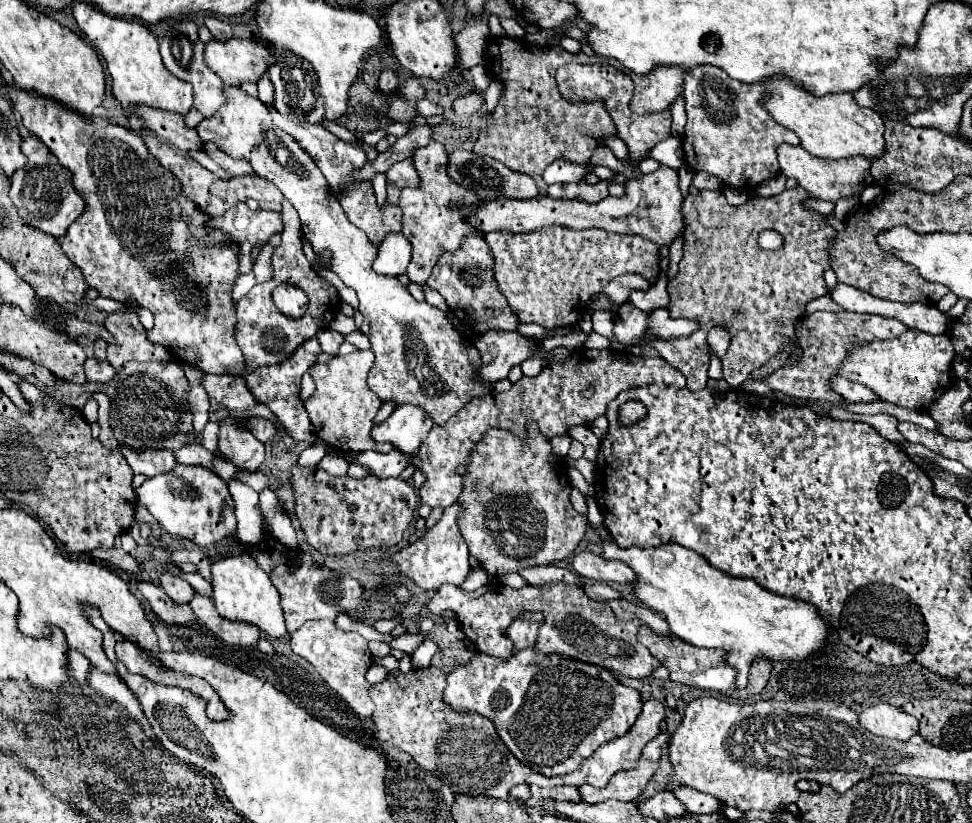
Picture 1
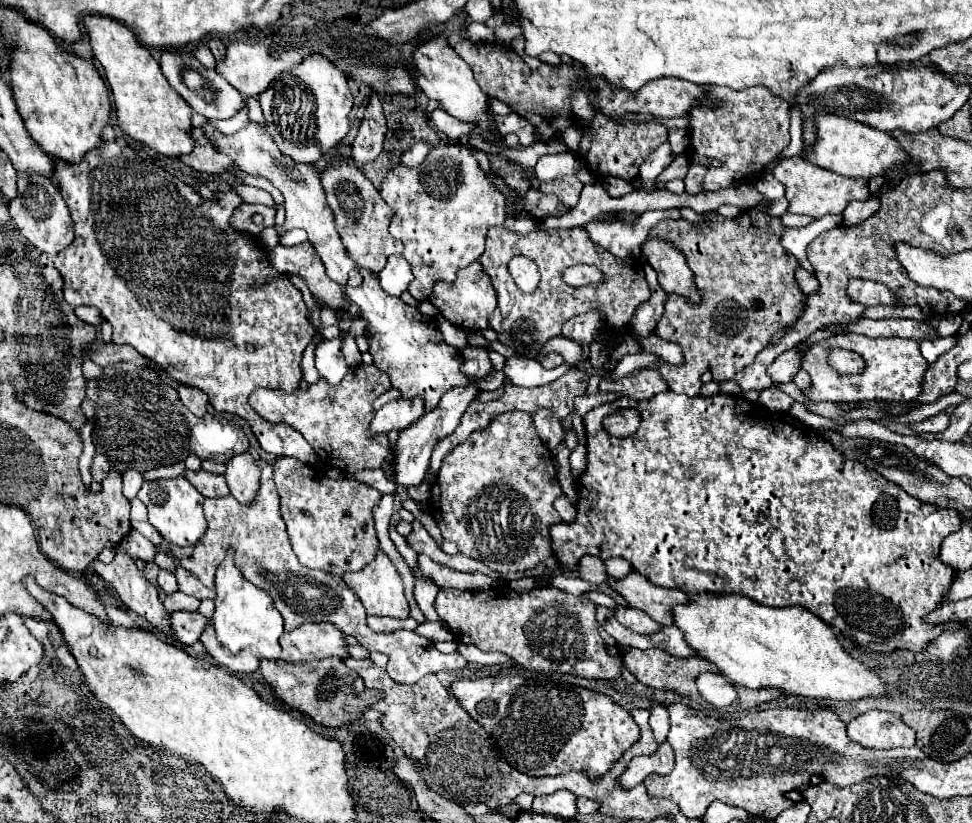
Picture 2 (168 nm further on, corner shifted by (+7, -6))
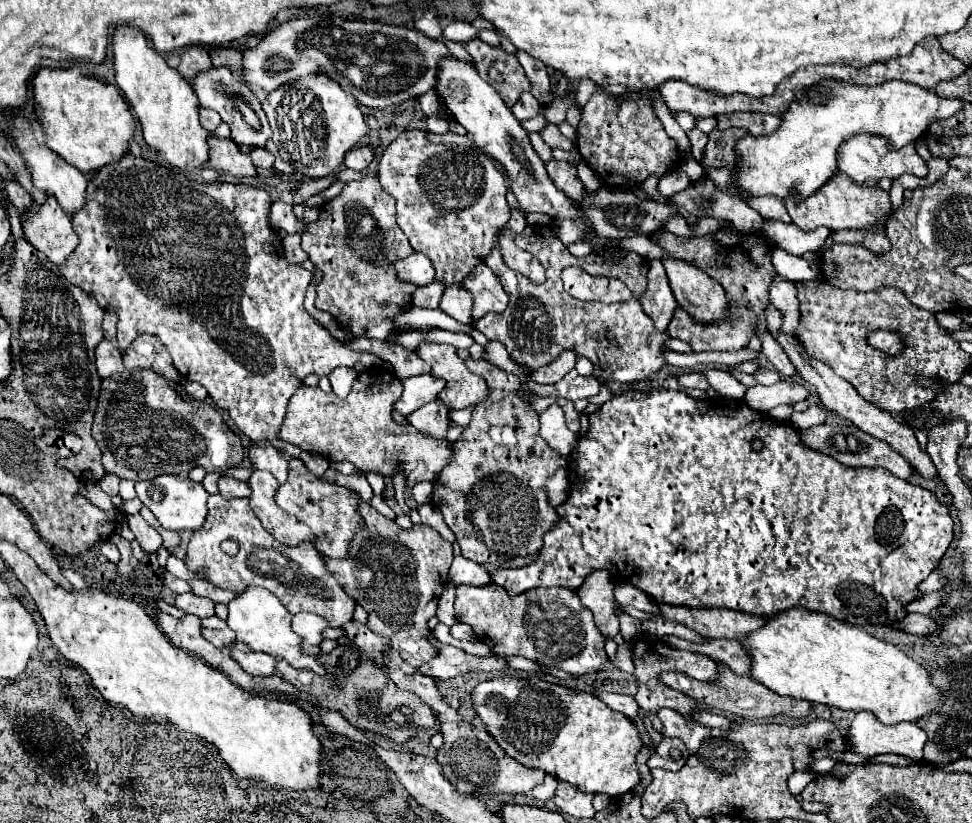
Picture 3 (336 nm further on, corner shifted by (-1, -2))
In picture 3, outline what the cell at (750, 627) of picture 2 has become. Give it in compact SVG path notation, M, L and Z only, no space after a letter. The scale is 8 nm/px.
M801 607L789 609L777 617L771 617L765 627L741 641L751 653L751 675L777 695L789 695L793 699L805 699L811 703L823 703L829 707L841 707L845 711L871 711L883 725L897 725L901 721L915 723L921 717L931 715L945 703L945 695L931 683L929 671L899 651L895 645L885 643L869 635L859 627L851 627L829 615L811 613Z

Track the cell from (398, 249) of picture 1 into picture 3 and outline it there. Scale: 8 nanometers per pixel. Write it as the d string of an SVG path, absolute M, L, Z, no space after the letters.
M413 253L411 257L401 259L395 263L395 269L403 281L411 281L415 285L429 285L435 279L435 267L423 253Z

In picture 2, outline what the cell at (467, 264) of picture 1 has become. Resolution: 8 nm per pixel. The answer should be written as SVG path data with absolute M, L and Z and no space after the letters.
M479 261L457 271L457 279L453 283L445 283L445 281L435 283L433 291L429 295L429 301L431 301L431 305L435 305L439 309L439 313L447 321L451 321L453 325L457 325L459 329L465 329L465 331L489 329L489 313L493 313L493 309L497 307L495 289Z

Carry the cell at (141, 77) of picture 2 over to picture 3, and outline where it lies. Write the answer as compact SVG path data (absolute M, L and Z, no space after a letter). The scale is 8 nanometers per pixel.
M129 25L115 29L113 57L117 85L141 121L145 143L163 153L165 159L177 169L191 171L203 167L209 161L209 133L199 123L199 101L191 83L171 69L153 47L149 47L149 41L141 31Z

